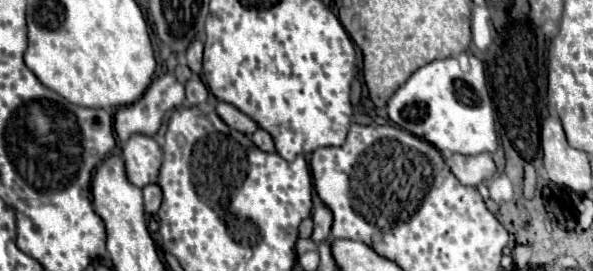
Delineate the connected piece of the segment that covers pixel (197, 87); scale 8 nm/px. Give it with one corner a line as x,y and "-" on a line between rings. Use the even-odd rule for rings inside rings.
193,75
187,83
185,83
185,93
187,93
187,103
189,105
199,105
203,101
207,101
207,89
203,85
203,81

